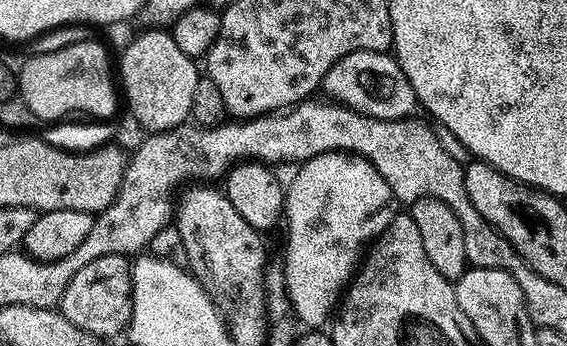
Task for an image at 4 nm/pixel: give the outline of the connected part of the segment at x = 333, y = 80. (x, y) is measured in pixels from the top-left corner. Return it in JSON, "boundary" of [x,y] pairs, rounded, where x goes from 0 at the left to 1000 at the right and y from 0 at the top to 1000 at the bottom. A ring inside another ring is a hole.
{"boundary":[[[630,147],[600,165],[568,225],[566,260],[582,263],[575,269],[587,295],[665,344],[721,344],[739,306],[727,246],[720,246],[720,223],[713,223],[713,199],[705,199],[693,156],[679,147]]]}

